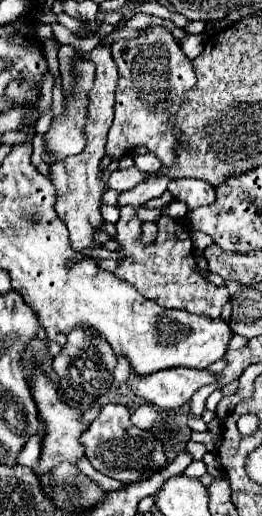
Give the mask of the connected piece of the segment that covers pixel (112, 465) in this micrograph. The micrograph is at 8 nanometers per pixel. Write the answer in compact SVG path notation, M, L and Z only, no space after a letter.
M107 404L101 408L99 416L91 422L91 426L83 432L81 444L85 446L85 456L91 462L91 466L123 484L129 484L133 480L139 480L149 468L163 468L167 458L163 452L161 442L147 430L135 428L131 424L131 412L127 406L121 404Z

